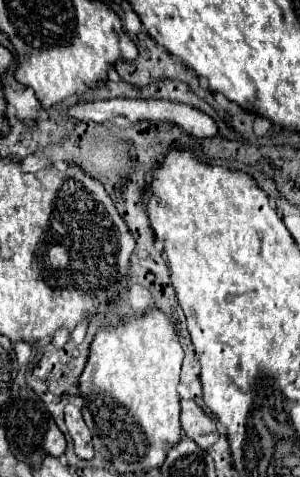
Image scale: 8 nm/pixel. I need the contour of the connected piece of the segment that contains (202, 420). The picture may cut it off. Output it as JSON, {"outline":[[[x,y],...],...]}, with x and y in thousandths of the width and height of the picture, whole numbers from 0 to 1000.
{"outline":[[[607,836],[600,883],[613,912],[660,929],[673,941],[700,941],[733,920],[720,883],[700,870],[687,870],[640,836]]]}

